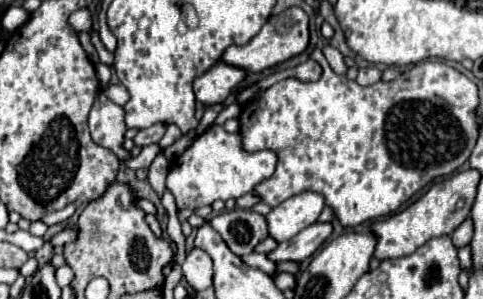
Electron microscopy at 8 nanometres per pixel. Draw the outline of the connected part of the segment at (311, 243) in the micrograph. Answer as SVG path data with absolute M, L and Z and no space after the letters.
M311 224L305 230L301 230L297 236L289 238L287 242L277 244L277 248L273 252L267 254L269 260L273 262L301 262L305 258L309 258L333 232L333 226L327 224Z

